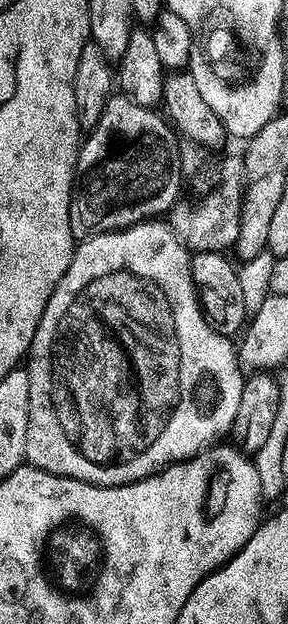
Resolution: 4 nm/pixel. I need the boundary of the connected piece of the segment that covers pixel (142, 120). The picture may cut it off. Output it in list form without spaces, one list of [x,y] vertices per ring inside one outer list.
[[[122,94],[112,95],[101,110],[101,118],[86,133],[87,141],[78,145],[75,157],[75,183],[71,186],[71,198],[66,201],[65,214],[76,241],[88,240],[106,232],[120,232],[134,224],[154,221],[167,212],[179,196],[181,168],[177,163],[177,148],[171,145],[172,129],[168,123],[150,108],[141,106]]]

